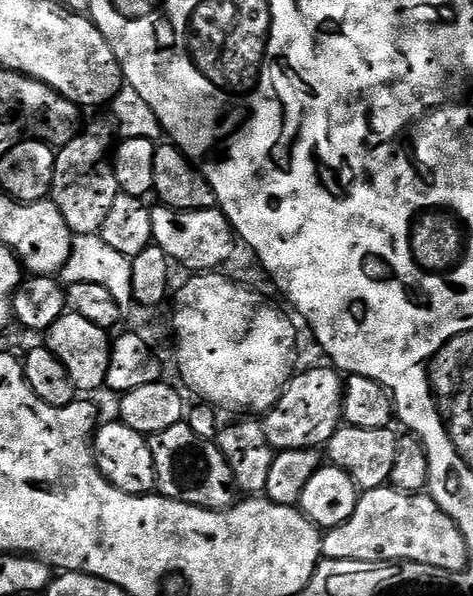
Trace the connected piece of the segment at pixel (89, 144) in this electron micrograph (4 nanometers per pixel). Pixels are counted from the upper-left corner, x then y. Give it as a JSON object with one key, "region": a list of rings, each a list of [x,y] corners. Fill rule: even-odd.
{"region":[[[95,127],[86,131],[58,148],[49,196],[57,209],[61,209],[61,217],[65,217],[65,225],[69,225],[72,236],[98,235],[101,225],[105,225],[109,209],[113,209],[113,201],[121,194],[115,180],[115,168],[109,158],[113,142],[106,129]]]}

